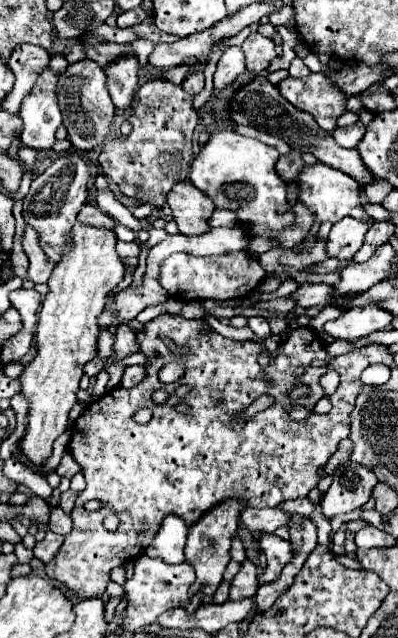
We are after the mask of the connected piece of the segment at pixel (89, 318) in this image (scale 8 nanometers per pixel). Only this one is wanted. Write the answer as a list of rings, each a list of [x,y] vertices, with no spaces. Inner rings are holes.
[[[76,222],[70,240],[72,248],[62,254],[62,260],[52,270],[48,280],[50,290],[38,314],[36,358],[24,366],[18,378],[22,386],[20,394],[30,404],[26,432],[18,442],[18,450],[34,468],[40,468],[52,456],[54,440],[66,430],[68,412],[78,402],[76,392],[84,374],[82,368],[98,354],[98,316],[104,310],[106,294],[122,282],[126,272],[114,250],[118,238],[112,230]]]

